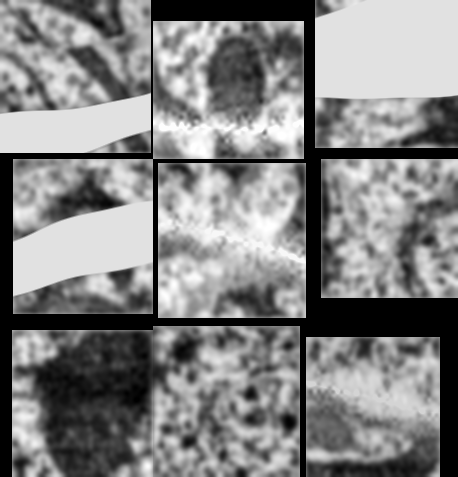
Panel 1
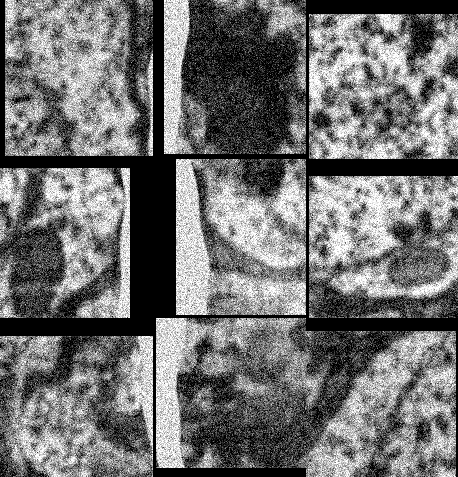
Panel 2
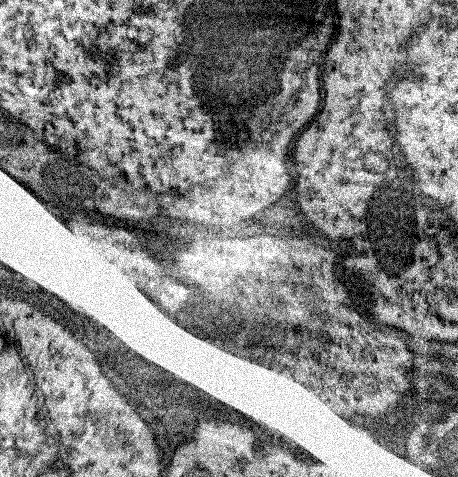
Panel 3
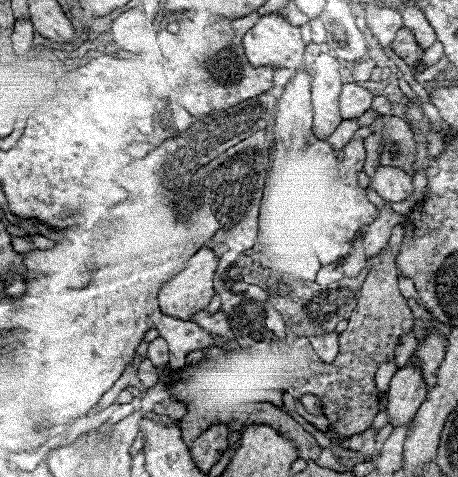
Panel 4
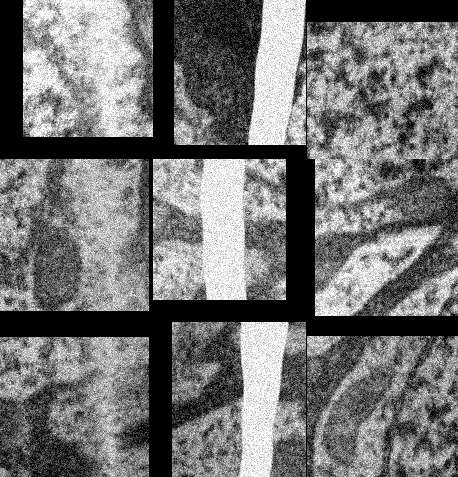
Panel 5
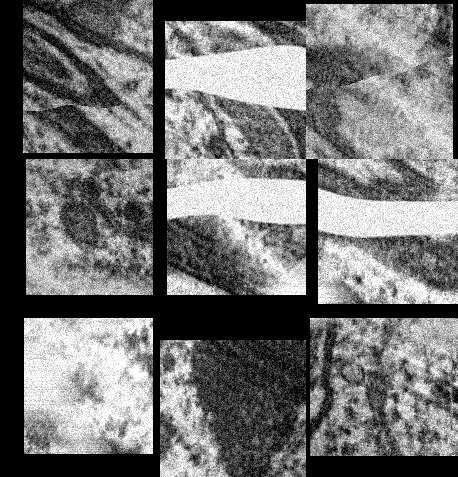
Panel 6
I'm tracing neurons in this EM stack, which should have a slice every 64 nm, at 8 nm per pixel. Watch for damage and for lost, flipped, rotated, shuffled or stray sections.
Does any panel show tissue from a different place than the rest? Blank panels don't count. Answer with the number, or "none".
4

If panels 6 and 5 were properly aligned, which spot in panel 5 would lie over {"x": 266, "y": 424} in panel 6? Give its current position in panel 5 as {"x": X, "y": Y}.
{"x": 211, "y": 79}

